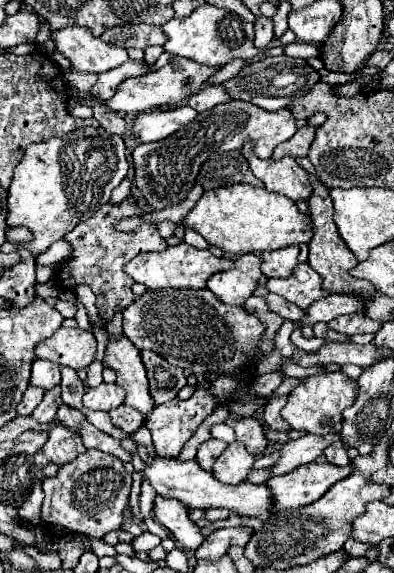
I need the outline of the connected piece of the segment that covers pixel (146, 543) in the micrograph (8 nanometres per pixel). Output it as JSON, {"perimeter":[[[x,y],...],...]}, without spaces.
{"perimeter":[[[142,532],[138,538],[134,538],[132,546],[134,546],[138,552],[148,552],[148,550],[156,548],[160,542],[162,542],[162,540],[160,540],[158,536],[154,536],[154,534],[150,534],[150,532]]]}

